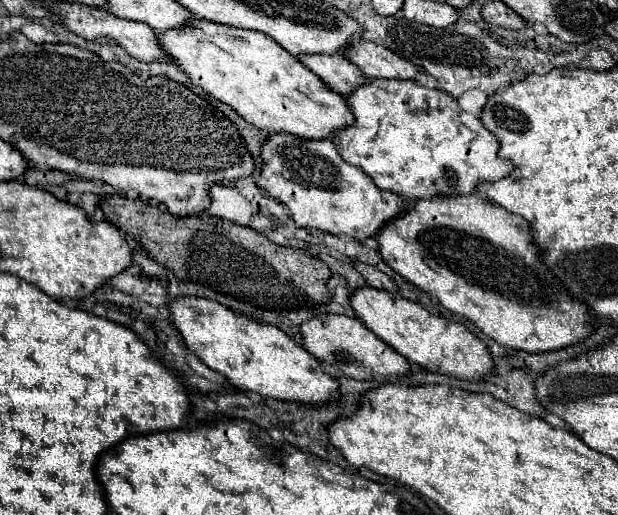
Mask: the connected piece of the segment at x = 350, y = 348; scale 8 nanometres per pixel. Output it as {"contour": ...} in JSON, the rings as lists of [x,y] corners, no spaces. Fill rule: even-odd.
{"contour":[[[317,315],[299,325],[301,345],[307,353],[311,353],[317,361],[325,363],[327,367],[343,373],[345,377],[353,379],[377,379],[389,375],[405,375],[409,371],[409,361],[395,353],[389,345],[377,339],[361,321],[345,315]]]}

